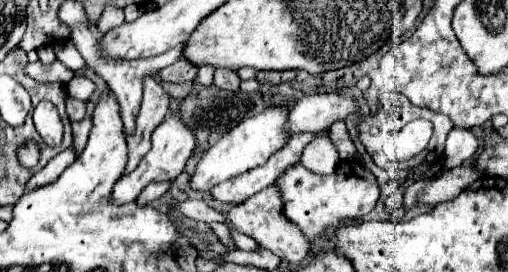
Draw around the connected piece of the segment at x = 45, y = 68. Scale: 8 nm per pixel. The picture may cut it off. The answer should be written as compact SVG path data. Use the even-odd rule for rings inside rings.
M40 60L29 63L25 69L26 75L38 82L59 82L68 83L74 76L74 73L56 60L50 65L43 64Z

